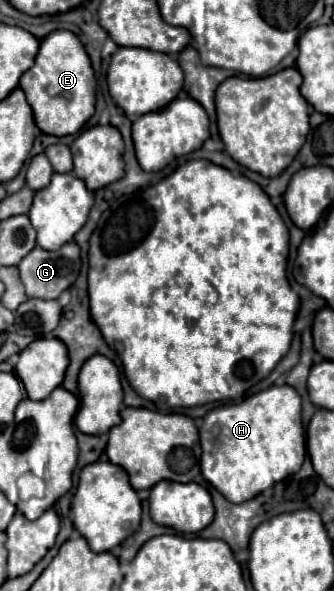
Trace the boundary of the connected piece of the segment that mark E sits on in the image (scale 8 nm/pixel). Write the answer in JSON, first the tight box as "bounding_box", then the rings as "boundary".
{"bounding_box":[20,31,96,137],"boundary":[[[52,31],[40,41],[36,63],[20,77],[20,87],[34,111],[36,125],[48,135],[62,137],[78,133],[94,115],[96,79],[92,63],[72,31]]]}

